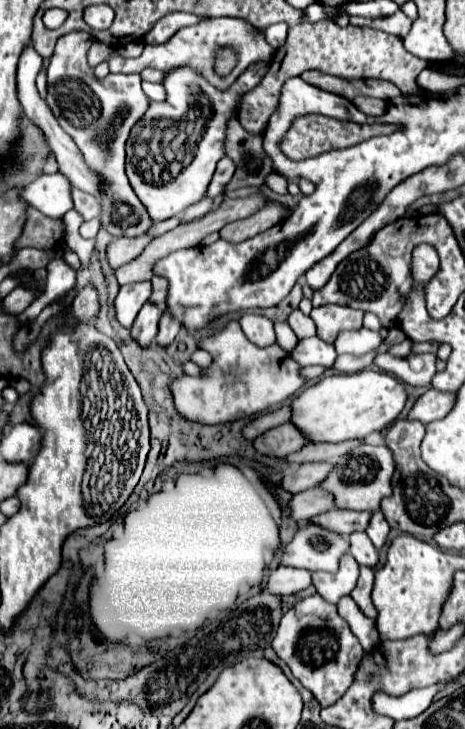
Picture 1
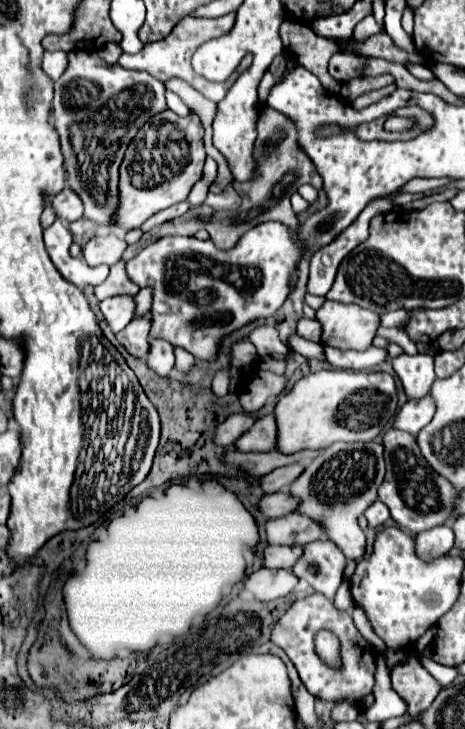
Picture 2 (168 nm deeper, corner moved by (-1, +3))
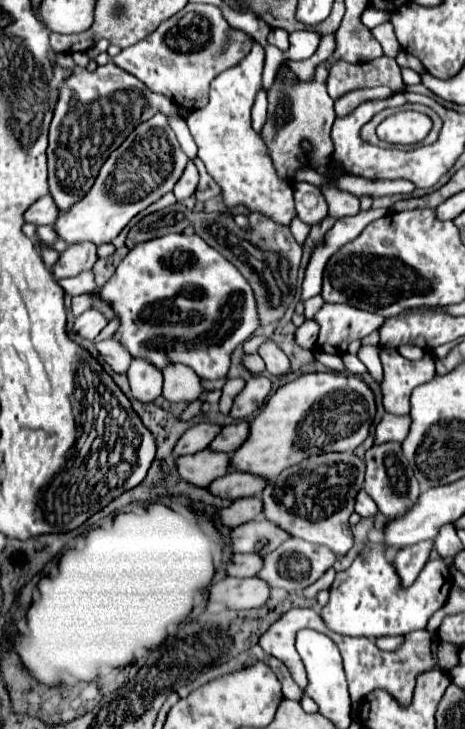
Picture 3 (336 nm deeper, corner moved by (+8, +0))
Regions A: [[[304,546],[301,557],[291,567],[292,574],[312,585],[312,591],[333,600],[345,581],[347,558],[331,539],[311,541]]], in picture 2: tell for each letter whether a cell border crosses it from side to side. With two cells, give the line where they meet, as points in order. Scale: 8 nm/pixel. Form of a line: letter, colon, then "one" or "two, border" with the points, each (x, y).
A: one

